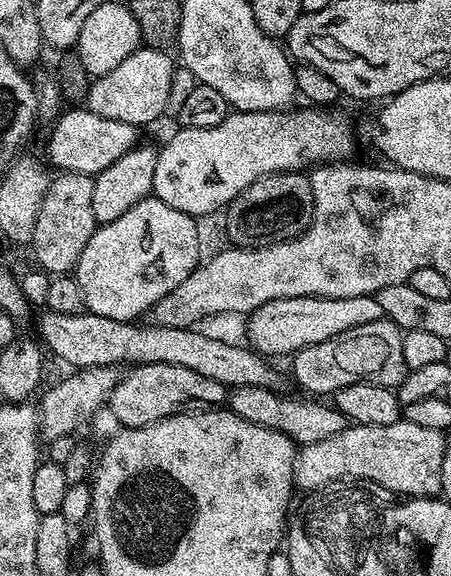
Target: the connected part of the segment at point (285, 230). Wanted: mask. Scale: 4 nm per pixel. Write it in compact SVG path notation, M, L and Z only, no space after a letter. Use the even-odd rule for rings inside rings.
M281 171L279 175L261 175L223 212L224 231L233 247L269 247L287 239L296 239L310 225L314 213L312 180L299 171Z

